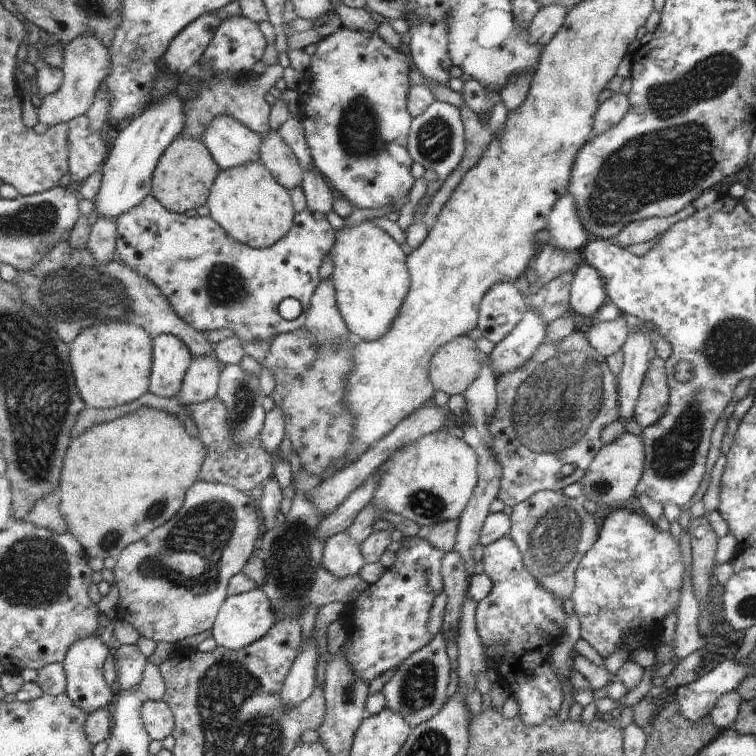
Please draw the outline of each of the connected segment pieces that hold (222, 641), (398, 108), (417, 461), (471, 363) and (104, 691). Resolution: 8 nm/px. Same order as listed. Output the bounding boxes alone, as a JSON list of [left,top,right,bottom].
[[213,587,278,650],[297,26,417,210],[370,432,480,528],[429,336,483,395],[63,634,117,714]]

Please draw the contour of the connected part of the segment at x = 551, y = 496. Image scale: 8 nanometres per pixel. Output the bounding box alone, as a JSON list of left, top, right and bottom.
[508,491,599,605]

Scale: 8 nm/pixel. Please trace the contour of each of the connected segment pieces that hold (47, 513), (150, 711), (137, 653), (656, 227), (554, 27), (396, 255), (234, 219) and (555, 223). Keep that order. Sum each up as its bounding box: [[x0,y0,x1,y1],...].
[[28,492,70,533],[143,700,177,742],[114,645,148,691],[615,205,696,249],[529,3,567,46],[331,221,412,341],[208,161,298,249],[547,193,589,252]]

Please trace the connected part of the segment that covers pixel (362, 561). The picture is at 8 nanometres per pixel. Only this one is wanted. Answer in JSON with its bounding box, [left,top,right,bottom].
[322,531,369,578]

